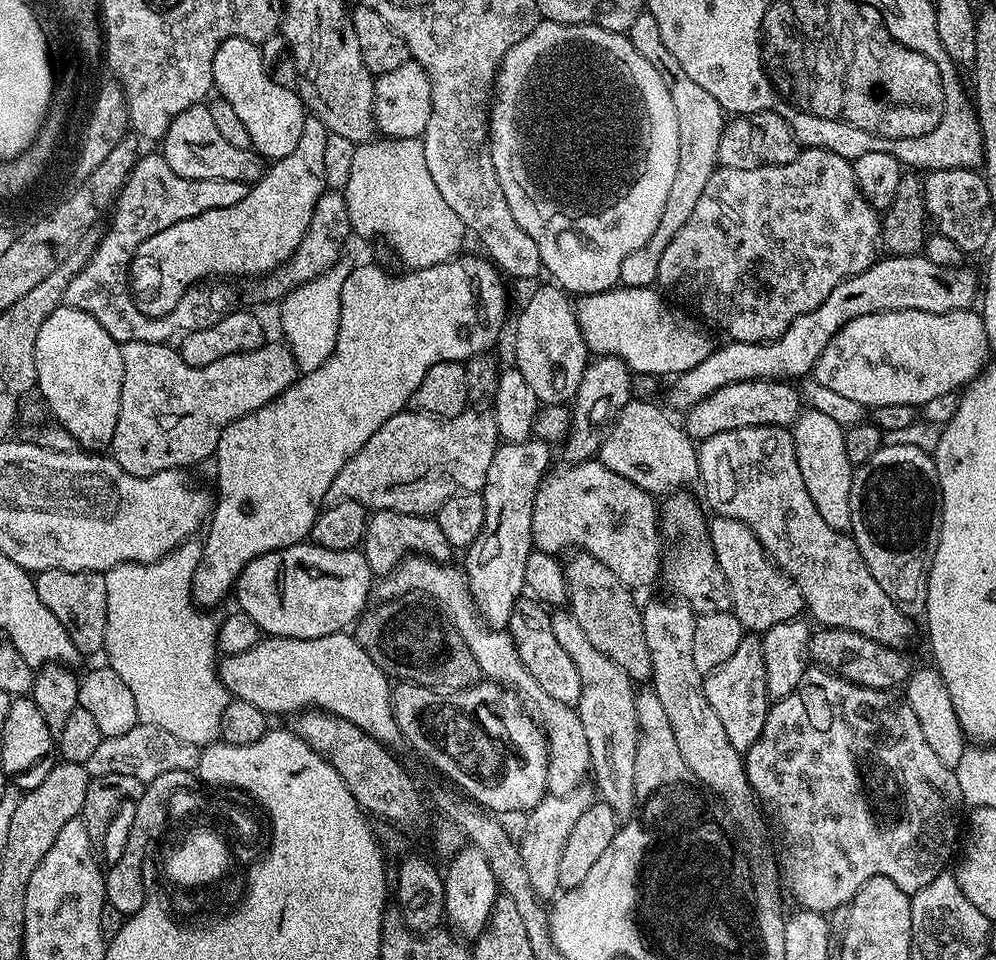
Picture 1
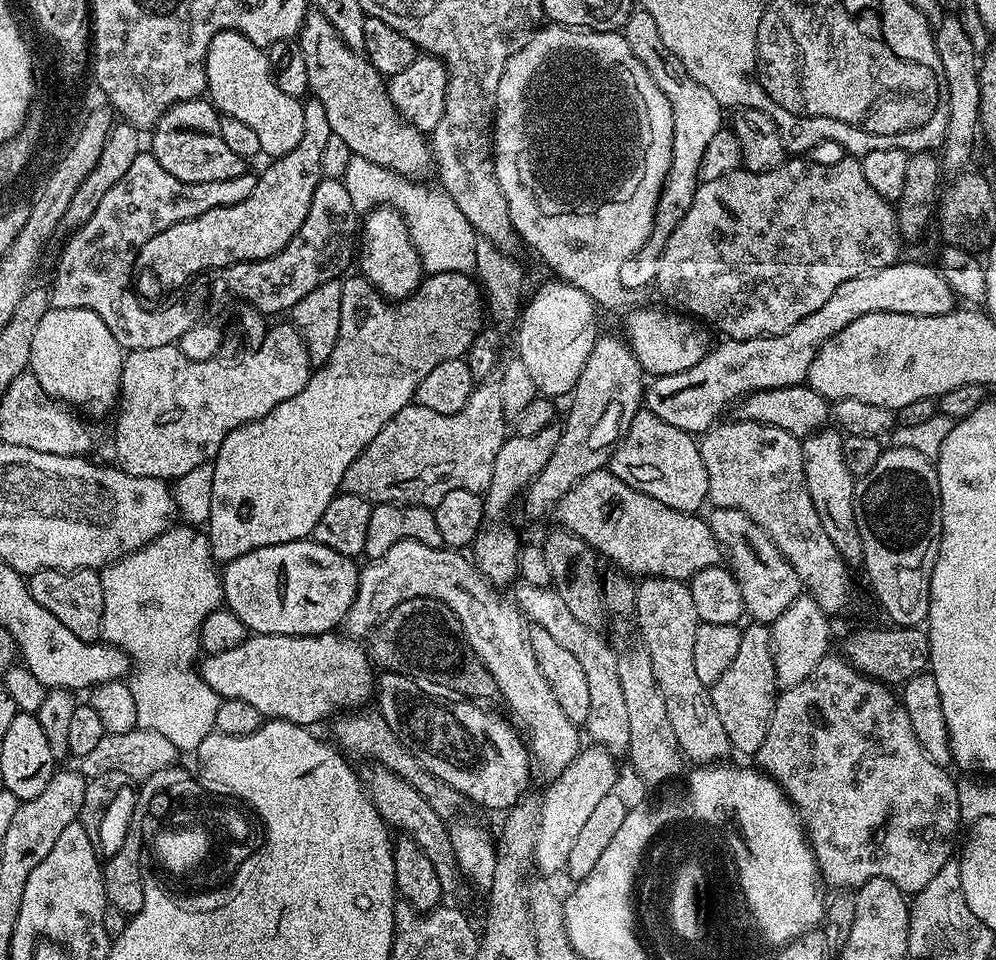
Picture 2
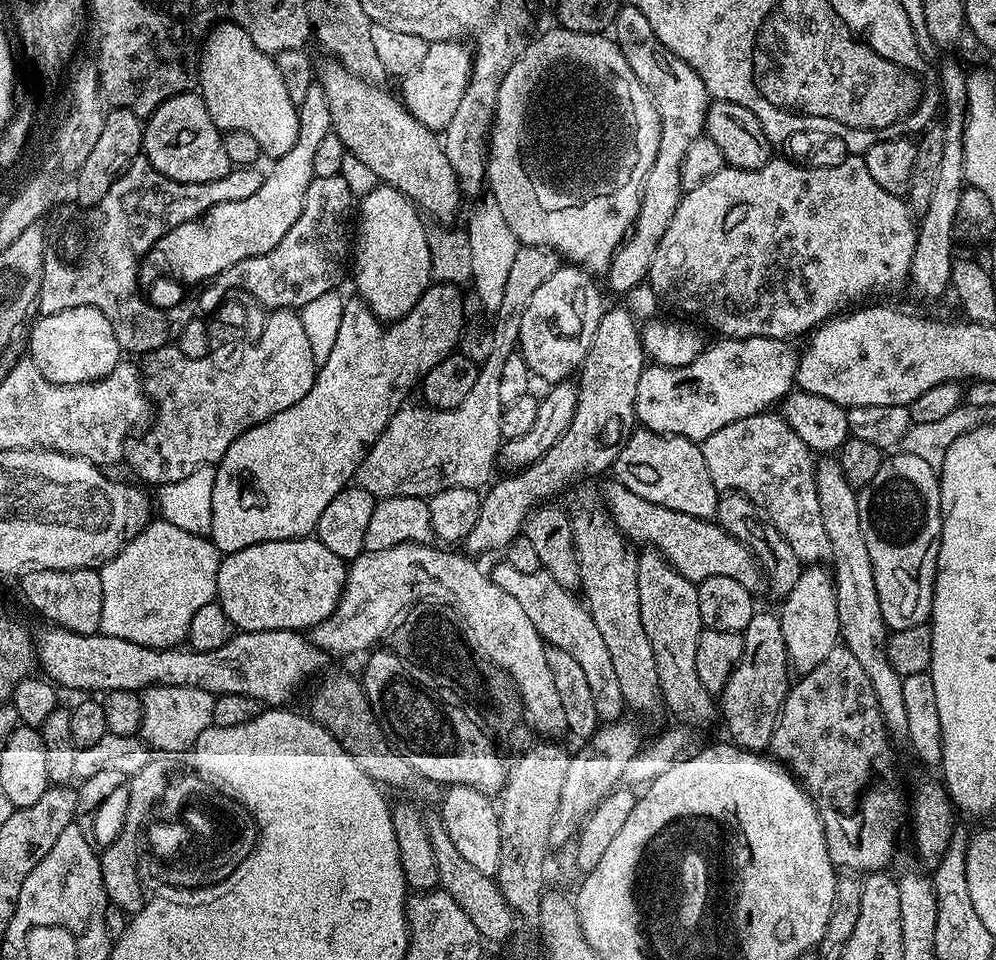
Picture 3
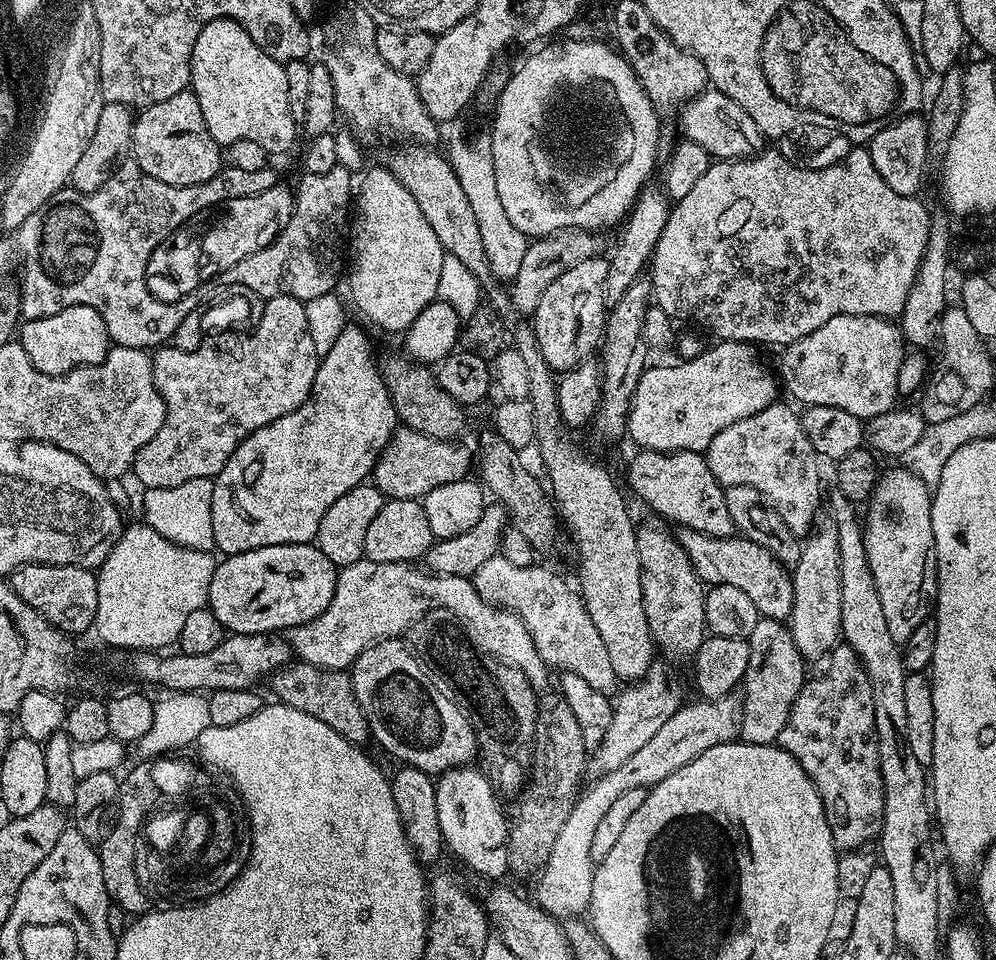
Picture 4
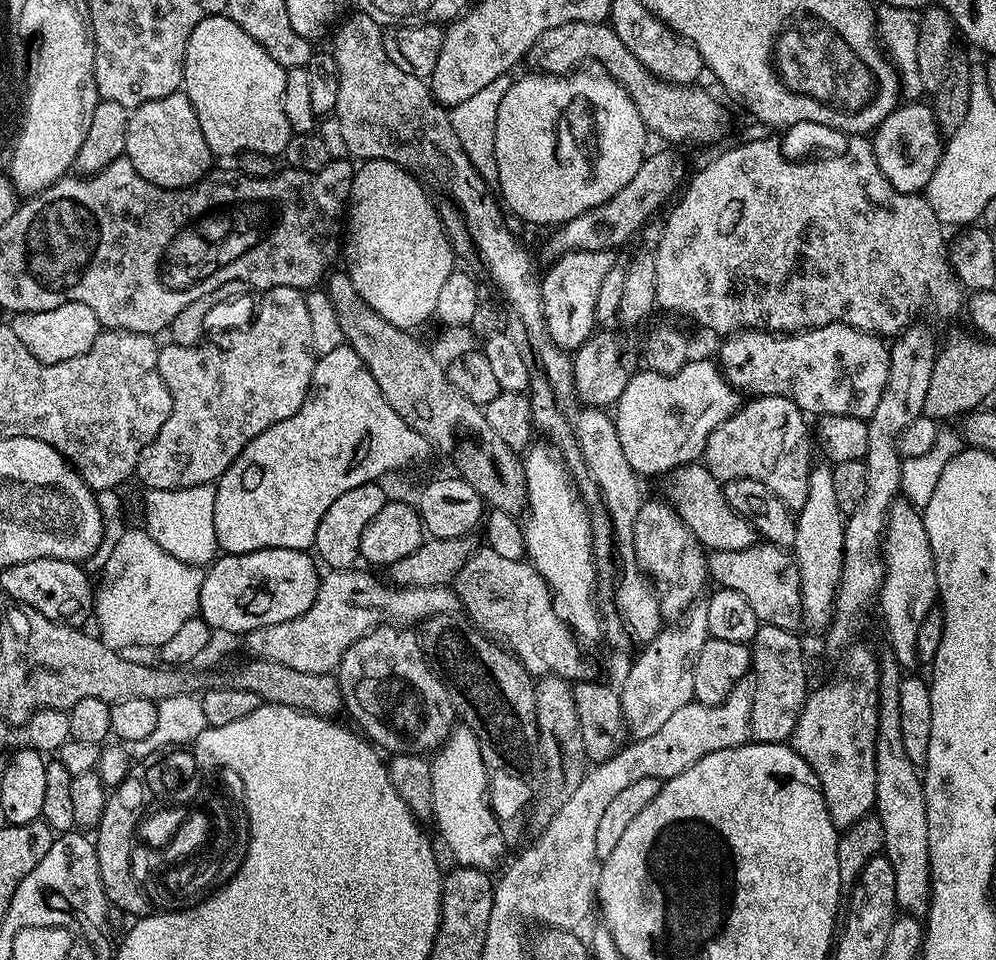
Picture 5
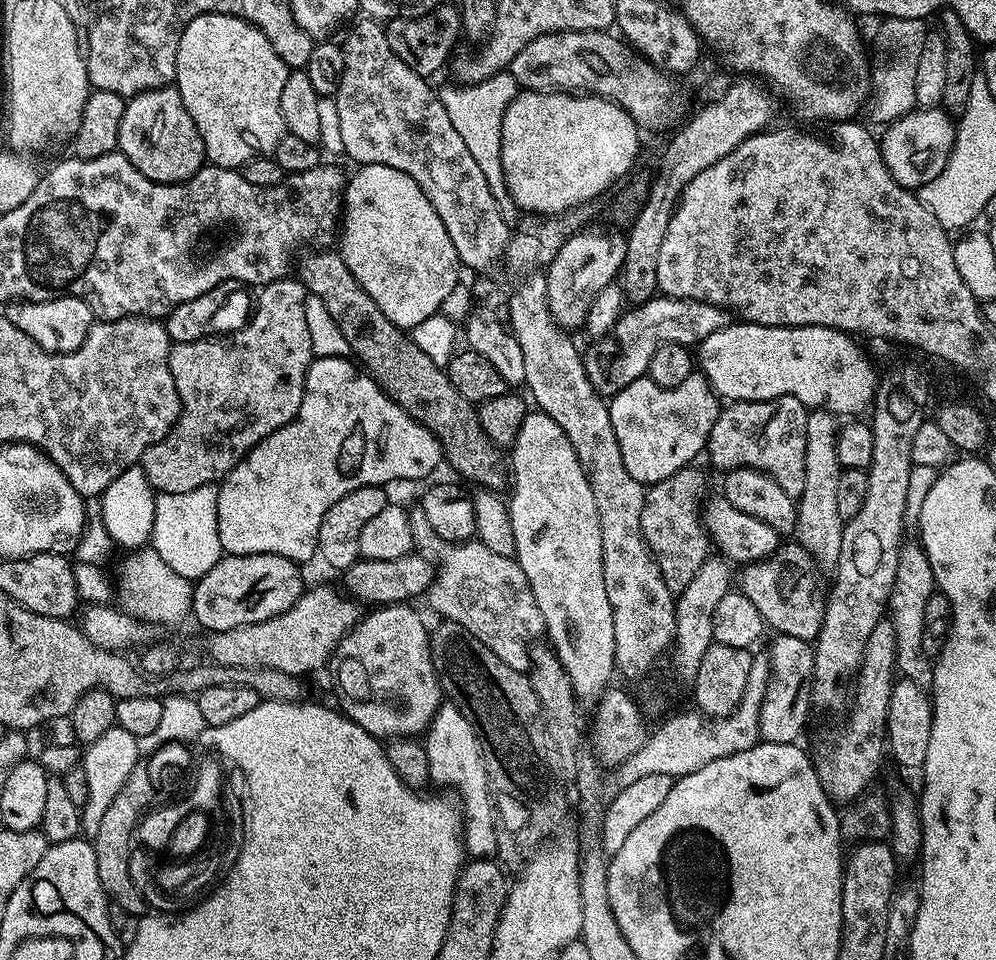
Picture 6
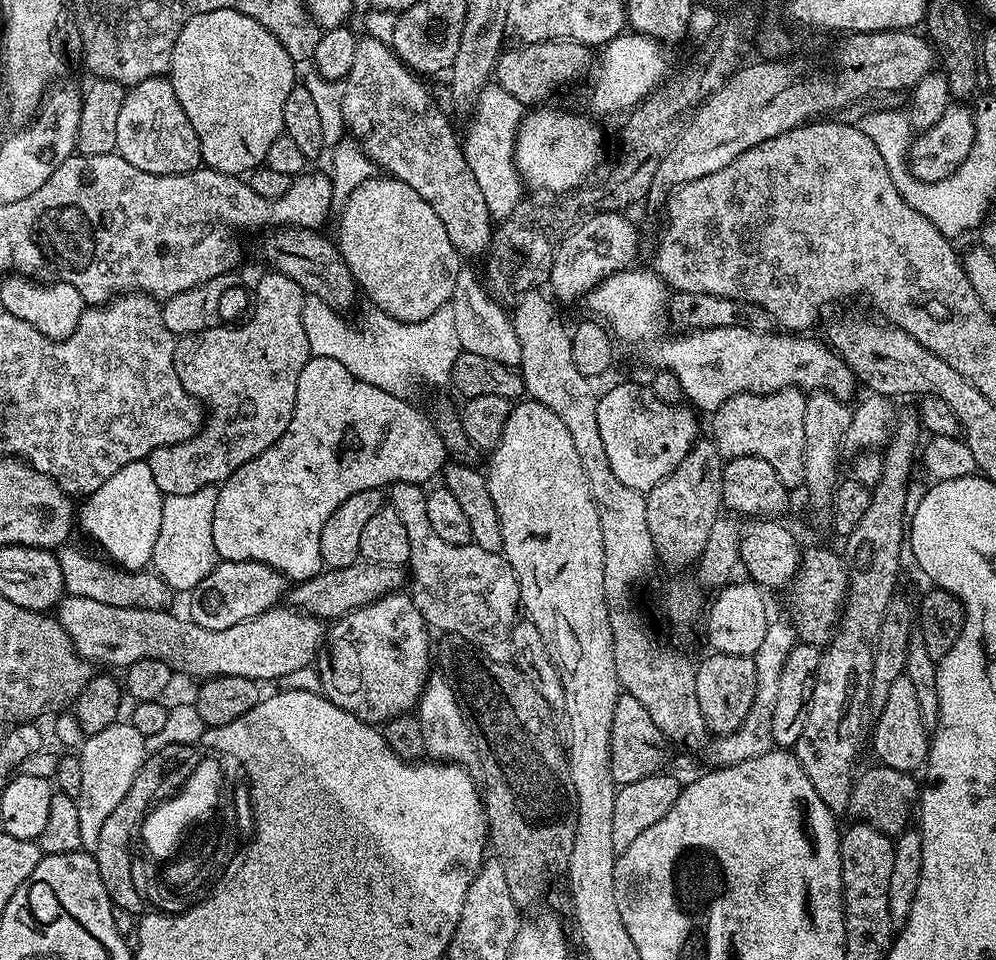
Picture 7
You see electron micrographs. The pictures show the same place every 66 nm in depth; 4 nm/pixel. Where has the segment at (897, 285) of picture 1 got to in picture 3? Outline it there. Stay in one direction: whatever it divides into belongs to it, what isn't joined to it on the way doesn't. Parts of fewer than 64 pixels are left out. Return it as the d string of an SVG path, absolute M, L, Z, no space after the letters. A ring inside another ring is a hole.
M761 336L741 340L720 338L717 341L717 344L709 343L703 354L686 366L645 367L642 378L638 378L636 399L636 419L643 427L663 436L681 436L687 440L703 442L710 438L710 434L722 430L722 426L730 426L730 422L757 416L760 412L771 409L771 404L779 405L793 391L796 371L800 365L800 352L795 348L795 343Z

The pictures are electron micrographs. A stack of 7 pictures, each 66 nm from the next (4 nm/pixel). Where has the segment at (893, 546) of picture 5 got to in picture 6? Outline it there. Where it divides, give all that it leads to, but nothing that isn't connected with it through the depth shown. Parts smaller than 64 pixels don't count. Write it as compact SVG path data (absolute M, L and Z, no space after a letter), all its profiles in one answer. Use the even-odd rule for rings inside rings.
M905 543L900 549L898 572L894 574L894 590L888 599L887 615L894 626L896 639L895 671L903 679L914 682L914 686L928 690L932 686L933 661L923 655L924 621L928 618L928 603L933 592L937 591L934 570L930 570L930 562L926 558L919 543Z

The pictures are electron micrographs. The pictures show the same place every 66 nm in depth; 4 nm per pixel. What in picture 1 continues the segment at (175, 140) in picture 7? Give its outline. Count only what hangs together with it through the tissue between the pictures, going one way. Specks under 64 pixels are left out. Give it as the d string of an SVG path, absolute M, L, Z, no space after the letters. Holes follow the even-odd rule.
M204 104L182 110L182 114L170 122L170 130L166 130L162 141L162 154L166 162L170 162L170 170L182 178L227 178L229 182L251 186L261 180L266 171L266 161L259 152L233 146L222 138L221 132L214 130L214 118L210 118L210 110Z

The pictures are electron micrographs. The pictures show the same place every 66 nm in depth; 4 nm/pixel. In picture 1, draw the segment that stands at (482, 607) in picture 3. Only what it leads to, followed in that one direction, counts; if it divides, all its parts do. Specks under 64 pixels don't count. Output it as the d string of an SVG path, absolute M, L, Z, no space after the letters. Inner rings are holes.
M409 554L390 574L379 577L374 588L375 599L383 602L411 592L418 592L421 596L431 596L462 634L466 646L470 646L470 654L474 654L478 662L481 677L511 688L517 696L530 705L548 741L548 792L554 796L570 794L587 781L584 779L589 779L592 771L590 742L586 740L586 730L582 730L579 711L575 707L554 702L554 698L550 698L550 694L546 694L546 690L538 686L534 674L526 670L507 631L489 628L482 623L482 617L476 611L476 604L468 589L468 579L464 577L459 567L451 568L452 566L448 562L431 560L429 556Z

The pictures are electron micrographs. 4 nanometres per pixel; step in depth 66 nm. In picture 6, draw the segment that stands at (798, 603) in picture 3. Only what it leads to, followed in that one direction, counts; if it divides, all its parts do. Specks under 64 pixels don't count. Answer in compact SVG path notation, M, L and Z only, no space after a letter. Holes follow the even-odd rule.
M823 410L809 411L806 418L806 486L802 486L802 494L796 505L795 539L813 556L821 569L835 569L838 554L842 554L842 530L845 521L838 515L838 498L834 493L838 491L838 478L842 471L838 462L836 438L838 435L838 420L832 413Z

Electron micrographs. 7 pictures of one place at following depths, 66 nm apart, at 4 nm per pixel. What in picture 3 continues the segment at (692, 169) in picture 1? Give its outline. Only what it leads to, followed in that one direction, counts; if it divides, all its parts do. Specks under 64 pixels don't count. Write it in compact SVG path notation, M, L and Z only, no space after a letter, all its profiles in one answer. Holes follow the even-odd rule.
M630 2L625 3L616 15L614 39L626 62L630 62L630 70L634 70L660 114L660 153L644 183L640 214L620 251L613 256L612 265L606 273L609 286L620 294L626 294L647 281L650 266L654 266L654 254L658 254L658 245L678 210L680 197L685 193L682 170L684 155L694 140L705 135L710 97L702 78L690 65L682 62L674 50L666 50L666 46L658 42L658 34L654 34L646 14L642 14L642 10Z

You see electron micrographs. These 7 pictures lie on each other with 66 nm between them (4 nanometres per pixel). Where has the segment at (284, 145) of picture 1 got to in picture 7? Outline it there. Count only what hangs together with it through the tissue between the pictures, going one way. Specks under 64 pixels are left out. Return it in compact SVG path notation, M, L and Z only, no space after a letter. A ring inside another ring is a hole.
M233 8L194 14L194 18L182 26L182 34L178 34L178 42L174 42L170 79L182 110L186 110L186 118L190 118L190 126L194 126L194 134L198 134L203 167L243 177L264 164L270 142L284 131L282 106L286 106L290 90L297 87L296 68L297 61L290 58L282 42L278 42L262 22Z

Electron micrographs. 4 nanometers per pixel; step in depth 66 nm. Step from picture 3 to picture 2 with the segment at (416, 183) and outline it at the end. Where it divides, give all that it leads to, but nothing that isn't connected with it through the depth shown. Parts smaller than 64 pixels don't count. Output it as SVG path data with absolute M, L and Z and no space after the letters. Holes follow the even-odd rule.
M319 10L309 11L305 16L298 43L306 58L308 91L326 106L326 122L330 122L332 134L350 146L353 156L420 178L433 171L429 137L402 119L399 110L390 102L385 77L374 70L357 49L344 42Z

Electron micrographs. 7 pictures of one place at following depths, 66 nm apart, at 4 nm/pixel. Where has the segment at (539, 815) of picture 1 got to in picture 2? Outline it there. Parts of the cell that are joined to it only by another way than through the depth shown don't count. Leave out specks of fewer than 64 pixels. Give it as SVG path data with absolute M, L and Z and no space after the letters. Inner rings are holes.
M581 747L568 769L549 783L552 785L545 790L544 800L539 803L538 834L532 859L535 867L545 872L541 872L545 877L552 878L555 872L563 873L567 869L574 838L578 838L582 825L590 819L594 806L598 806L598 802L602 802L602 798L606 798L606 794L610 794L617 787L617 757L605 748L591 747Z

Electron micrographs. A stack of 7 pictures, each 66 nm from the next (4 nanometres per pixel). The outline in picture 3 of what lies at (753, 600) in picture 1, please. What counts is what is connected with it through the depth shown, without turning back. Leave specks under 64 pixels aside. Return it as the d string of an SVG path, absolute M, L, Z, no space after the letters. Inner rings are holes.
M726 492L717 499L715 523L720 525L726 534L738 538L754 554L754 558L760 564L763 579L772 587L772 592L777 598L783 598L794 590L794 585L798 583L798 578L802 571L802 565L798 554L794 554L794 549L782 534L767 520L764 513L756 507L754 501L746 498L740 492Z

